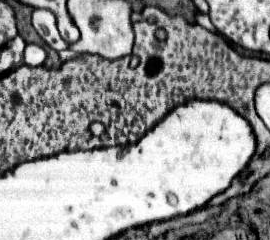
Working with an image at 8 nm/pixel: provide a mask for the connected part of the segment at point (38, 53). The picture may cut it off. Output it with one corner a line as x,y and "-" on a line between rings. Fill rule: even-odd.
26,45
26,49
24,49
24,65
28,65
28,67
40,67
40,65
44,65
44,61
46,61
46,51
44,51
44,47
40,47
40,45

